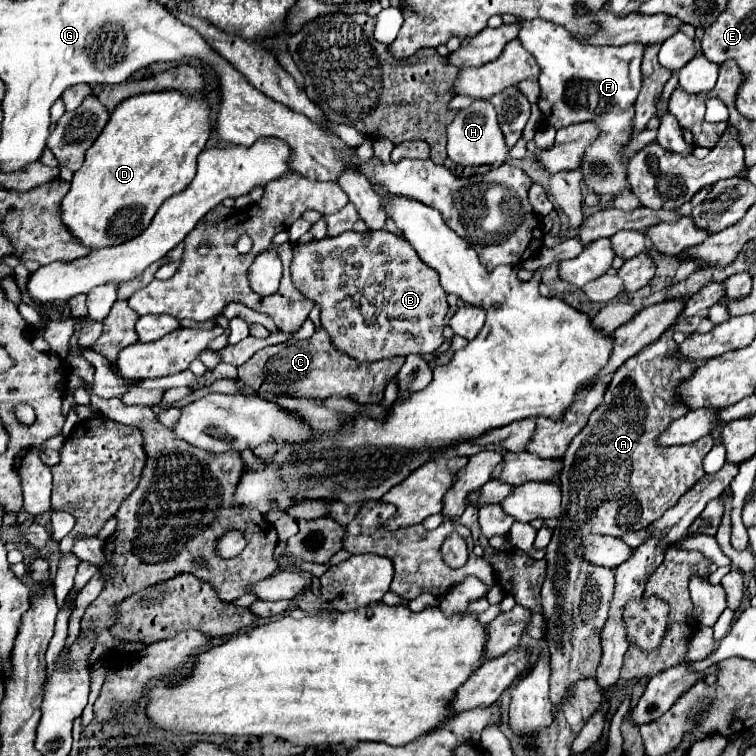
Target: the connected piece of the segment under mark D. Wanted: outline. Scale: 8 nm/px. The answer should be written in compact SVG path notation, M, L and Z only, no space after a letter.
M150 92L132 96L116 106L96 142L86 150L84 164L74 172L70 192L60 202L60 220L86 248L106 248L136 238L148 228L156 210L172 194L184 190L196 174L196 158L210 138L210 110L200 98L188 98L180 92Z

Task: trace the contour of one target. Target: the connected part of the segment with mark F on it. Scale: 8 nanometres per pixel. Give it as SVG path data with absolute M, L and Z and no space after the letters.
M524 20L522 22L522 30L518 34L522 46L536 58L536 62L540 64L542 72L540 72L540 98L538 98L538 108L542 110L542 116L546 120L546 124L554 126L554 128L564 128L576 122L586 122L592 120L598 124L598 128L602 130L598 142L592 144L592 148L588 150L588 188L600 196L616 196L622 190L630 188L626 182L626 164L622 164L624 160L624 150L626 144L630 140L628 132L630 132L630 124L632 124L632 116L634 116L634 100L640 92L640 64L642 64L642 56L644 56L644 46L642 44L624 44L624 46L592 46L586 42L576 40L568 30L564 30L562 26L556 26L552 22L544 22L544 20Z

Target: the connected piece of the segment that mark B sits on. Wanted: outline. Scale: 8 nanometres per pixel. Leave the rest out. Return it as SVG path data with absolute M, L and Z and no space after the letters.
M388 230L348 232L336 238L326 236L308 244L294 244L292 282L304 298L320 306L320 324L336 350L358 362L378 362L390 356L408 354L424 356L436 352L444 344L442 332L446 326L448 302L438 282L438 274L416 256L416 250L404 238Z

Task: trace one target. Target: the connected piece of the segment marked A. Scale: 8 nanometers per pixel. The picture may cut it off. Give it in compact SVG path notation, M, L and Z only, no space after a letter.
M666 330L656 342L640 350L628 362L624 362L604 396L604 402L592 412L586 428L574 438L572 446L564 456L564 470L560 474L562 488L562 516L558 518L558 526L552 534L550 544L546 546L546 562L548 574L542 584L542 616L546 624L544 640L550 650L550 698L552 698L552 714L560 708L560 702L568 698L570 688L576 680L596 678L596 666L602 658L600 634L608 620L610 602L614 596L614 572L596 564L586 562L580 554L580 538L584 534L604 534L604 536L622 536L624 532L648 528L656 518L676 506L680 496L694 486L702 476L702 460L714 446L712 436L702 436L692 444L678 446L660 446L658 438L680 416L688 414L688 406L676 396L678 384L686 382L694 370L700 366L696 360L682 360L678 354L678 344L672 340L674 330Z

